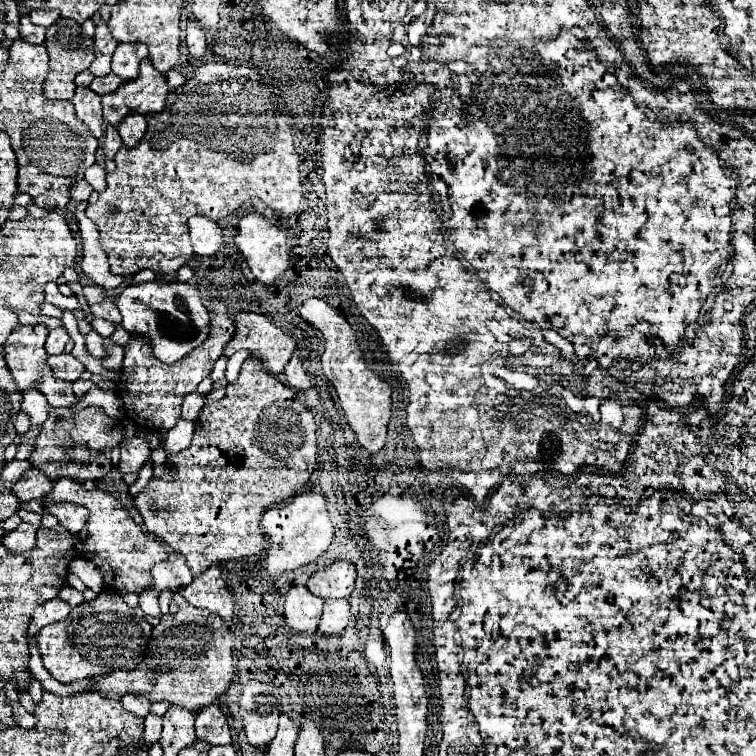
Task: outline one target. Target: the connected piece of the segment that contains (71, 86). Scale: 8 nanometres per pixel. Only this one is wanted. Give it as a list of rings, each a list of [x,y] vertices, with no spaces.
[[[60,18],[56,24],[52,24],[48,28],[44,44],[46,44],[48,54],[50,54],[50,70],[48,70],[48,76],[44,80],[44,96],[52,98],[52,100],[56,100],[56,98],[70,100],[74,96],[74,90],[76,90],[76,84],[74,84],[76,74],[88,70],[92,60],[96,58],[94,56],[94,40],[88,38],[82,32],[82,26],[76,24],[74,20]]]

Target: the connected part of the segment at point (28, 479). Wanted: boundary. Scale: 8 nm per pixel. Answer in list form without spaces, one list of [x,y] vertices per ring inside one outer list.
[[[26,470],[18,482],[14,484],[14,494],[22,500],[22,502],[28,502],[28,500],[34,500],[34,498],[44,498],[48,496],[48,492],[52,492],[52,480],[42,472],[42,470]]]

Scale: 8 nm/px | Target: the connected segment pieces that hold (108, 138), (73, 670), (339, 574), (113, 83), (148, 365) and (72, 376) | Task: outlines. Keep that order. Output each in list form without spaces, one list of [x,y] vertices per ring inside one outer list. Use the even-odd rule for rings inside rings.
[[[108,124],[106,132],[104,132],[104,154],[108,158],[114,158],[114,154],[120,150],[120,146],[122,146],[122,138],[118,136],[118,130],[112,124]]]
[[[76,556],[70,564],[70,574],[76,574],[90,590],[98,592],[98,596],[92,602],[82,602],[72,608],[66,620],[48,624],[40,630],[38,652],[44,668],[62,684],[90,676],[104,676],[114,670],[134,670],[140,660],[144,660],[152,626],[146,620],[140,620],[122,596],[116,592],[102,592],[102,574],[92,562]]]
[[[334,560],[332,564],[316,570],[308,578],[312,594],[328,598],[348,598],[356,586],[356,566],[350,560]]]
[[[108,74],[108,76],[100,76],[100,78],[94,78],[92,84],[90,84],[90,90],[94,90],[96,94],[104,96],[104,94],[112,94],[120,88],[124,80],[120,80],[120,76],[116,74]]]
[[[210,298],[208,304],[210,304],[208,306],[210,316],[212,316],[210,334],[200,348],[194,348],[180,362],[168,366],[168,364],[162,364],[160,360],[156,360],[154,354],[152,354],[150,340],[144,338],[144,336],[134,338],[126,346],[122,374],[120,374],[116,392],[124,402],[126,418],[132,420],[136,426],[142,426],[142,428],[148,428],[148,430],[170,430],[172,426],[176,426],[176,422],[180,420],[180,408],[182,408],[184,396],[188,392],[192,392],[206,376],[210,376],[216,360],[222,356],[222,350],[224,350],[226,342],[232,338],[234,320],[228,314],[228,308],[222,300]]]
[[[66,352],[58,354],[58,356],[48,356],[48,366],[56,378],[68,380],[68,382],[78,380],[80,374],[84,372],[84,364]]]

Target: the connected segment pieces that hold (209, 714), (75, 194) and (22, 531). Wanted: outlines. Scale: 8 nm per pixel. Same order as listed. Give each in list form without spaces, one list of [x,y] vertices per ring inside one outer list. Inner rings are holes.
[[[210,704],[208,708],[202,708],[196,716],[196,736],[200,740],[206,740],[208,744],[230,744],[230,728],[226,722],[224,712],[220,706]]]
[[[78,180],[76,184],[70,186],[70,196],[72,200],[88,200],[88,196],[92,194],[92,186],[86,180]]]
[[[20,524],[16,530],[12,530],[10,534],[6,534],[4,538],[4,546],[10,552],[24,552],[24,550],[32,550],[36,544],[36,532],[38,526],[32,524]]]

